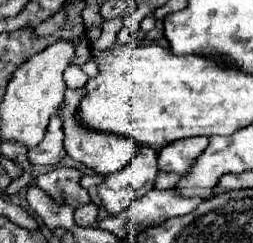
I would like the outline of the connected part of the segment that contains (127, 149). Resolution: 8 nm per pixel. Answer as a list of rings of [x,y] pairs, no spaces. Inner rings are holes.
[[[66,88],[64,92],[64,114],[62,114],[62,124],[64,124],[64,134],[66,134],[64,148],[70,158],[88,166],[96,174],[108,176],[112,172],[118,172],[126,164],[126,160],[132,160],[132,156],[136,154],[136,144],[128,136],[98,132],[98,130],[90,130],[84,124],[80,124],[82,120],[78,116],[78,106],[84,100],[84,96],[86,96],[84,88]]]

